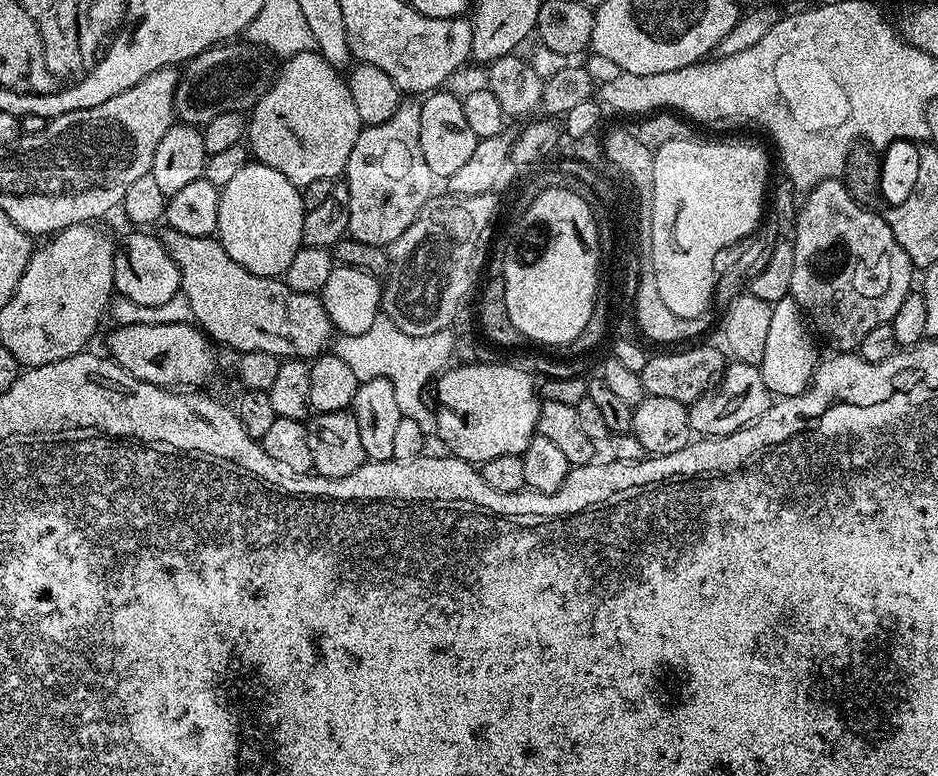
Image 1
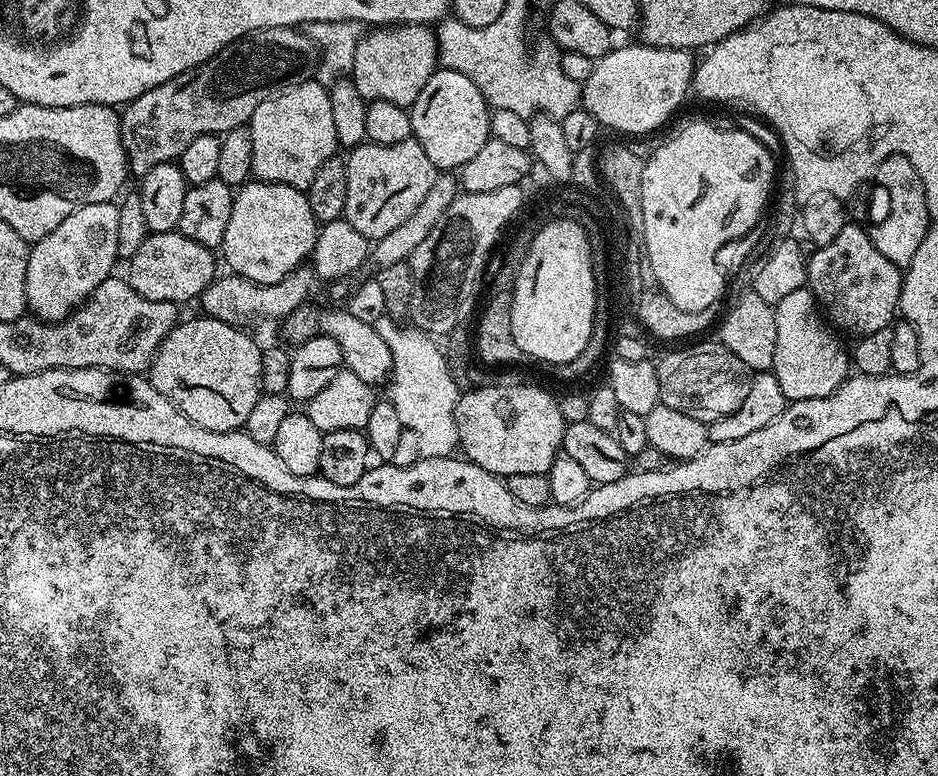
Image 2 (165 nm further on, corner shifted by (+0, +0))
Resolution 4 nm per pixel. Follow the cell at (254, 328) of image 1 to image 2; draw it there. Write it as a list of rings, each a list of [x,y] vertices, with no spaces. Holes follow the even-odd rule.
[[[307,302],[301,305],[282,320],[284,332],[292,339],[292,342],[309,340],[315,336],[330,338],[342,350],[344,368],[347,371],[358,374],[358,378],[362,378],[362,382],[367,384],[379,386],[382,383],[383,385],[392,375],[392,355],[386,342],[382,342],[382,336],[378,334],[376,325],[354,318],[354,314],[350,314],[340,306],[315,308],[312,304]]]

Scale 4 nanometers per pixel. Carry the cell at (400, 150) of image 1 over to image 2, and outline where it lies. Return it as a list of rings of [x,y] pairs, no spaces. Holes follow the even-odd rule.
[[[414,138],[406,142],[394,142],[394,146],[382,146],[381,144],[363,143],[347,153],[346,163],[348,177],[346,178],[346,206],[343,219],[358,230],[370,242],[381,240],[386,234],[391,234],[401,222],[406,222],[414,210],[426,198],[430,186],[434,186],[434,178],[438,174],[437,168],[432,165],[430,158],[426,158],[426,150]]]

